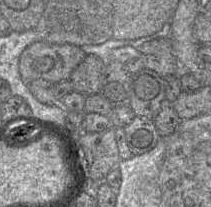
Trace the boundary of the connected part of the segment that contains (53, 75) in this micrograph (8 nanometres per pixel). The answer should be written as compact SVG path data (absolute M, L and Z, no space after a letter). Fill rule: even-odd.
M36 41L27 46L19 58L19 73L25 84L37 79L53 83L70 79L86 54L73 44Z

